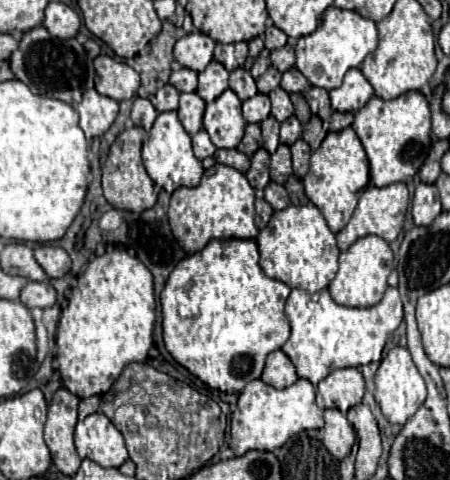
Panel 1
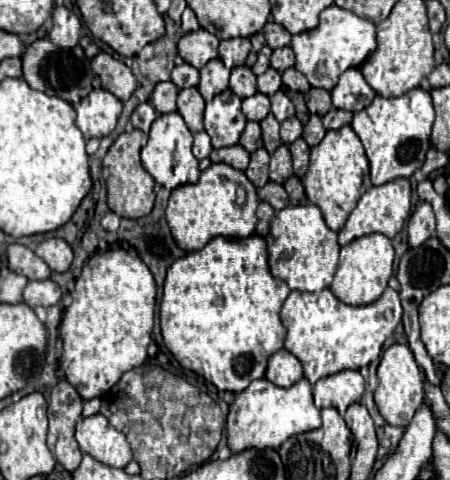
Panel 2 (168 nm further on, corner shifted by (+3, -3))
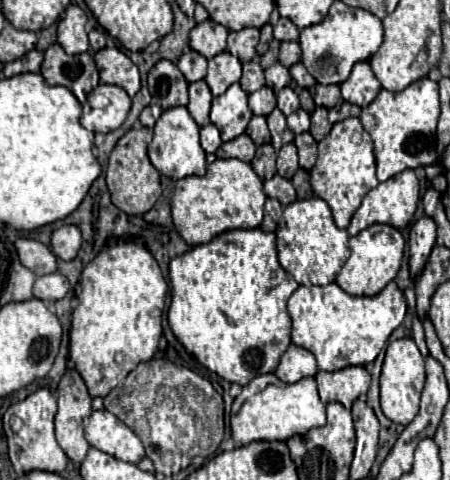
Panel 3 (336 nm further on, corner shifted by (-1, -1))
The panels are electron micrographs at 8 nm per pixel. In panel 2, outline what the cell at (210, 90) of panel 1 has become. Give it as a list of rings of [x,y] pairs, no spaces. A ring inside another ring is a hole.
[[[219,58],[209,60],[201,68],[201,80],[197,86],[203,100],[211,102],[219,92],[227,90],[227,86],[229,86],[229,70],[223,66],[223,62]]]

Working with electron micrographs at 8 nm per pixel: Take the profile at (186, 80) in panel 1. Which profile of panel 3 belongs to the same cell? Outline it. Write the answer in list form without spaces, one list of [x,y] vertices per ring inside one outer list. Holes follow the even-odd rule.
[[[187,50],[179,62],[177,62],[179,70],[183,72],[183,76],[187,78],[187,82],[197,82],[197,80],[203,80],[205,74],[207,74],[207,58],[201,56],[199,52],[195,50]]]

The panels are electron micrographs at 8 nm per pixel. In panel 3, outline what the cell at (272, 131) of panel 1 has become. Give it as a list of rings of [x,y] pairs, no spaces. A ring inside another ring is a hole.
[[[275,108],[275,110],[267,116],[267,122],[269,122],[269,130],[271,130],[271,144],[273,144],[275,152],[277,152],[277,150],[283,146],[283,132],[287,130],[285,114]]]

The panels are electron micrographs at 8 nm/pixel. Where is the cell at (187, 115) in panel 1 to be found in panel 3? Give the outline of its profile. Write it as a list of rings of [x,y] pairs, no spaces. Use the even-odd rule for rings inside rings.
[[[197,80],[197,82],[189,84],[189,104],[187,104],[187,110],[191,112],[193,120],[199,126],[209,124],[211,100],[213,100],[213,96],[211,96],[211,90],[209,90],[205,80]]]

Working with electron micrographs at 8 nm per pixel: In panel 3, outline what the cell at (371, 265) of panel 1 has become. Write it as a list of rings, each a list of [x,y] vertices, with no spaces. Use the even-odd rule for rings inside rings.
[[[373,224],[365,228],[363,232],[359,232],[357,236],[353,236],[349,240],[349,248],[351,248],[351,256],[343,264],[337,276],[337,284],[351,296],[375,296],[397,276],[401,260],[403,260],[405,238],[393,226]]]

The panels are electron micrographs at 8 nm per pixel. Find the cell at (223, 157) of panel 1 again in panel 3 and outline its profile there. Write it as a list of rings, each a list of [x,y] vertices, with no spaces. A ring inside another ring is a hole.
[[[241,134],[239,138],[221,144],[215,154],[217,158],[239,158],[243,162],[251,162],[251,158],[255,156],[255,144],[247,134]]]

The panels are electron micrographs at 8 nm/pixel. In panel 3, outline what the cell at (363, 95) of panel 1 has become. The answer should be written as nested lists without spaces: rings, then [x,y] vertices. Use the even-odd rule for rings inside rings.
[[[357,62],[351,70],[351,76],[341,84],[343,98],[361,108],[373,102],[379,90],[381,90],[381,84],[375,78],[369,62]]]

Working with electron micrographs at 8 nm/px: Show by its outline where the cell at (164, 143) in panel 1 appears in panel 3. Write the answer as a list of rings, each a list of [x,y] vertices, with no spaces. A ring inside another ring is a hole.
[[[177,106],[161,114],[161,118],[155,124],[153,142],[149,144],[149,160],[163,176],[173,178],[173,180],[205,174],[207,162],[205,162],[205,150],[199,144],[199,126],[191,118],[185,106]]]

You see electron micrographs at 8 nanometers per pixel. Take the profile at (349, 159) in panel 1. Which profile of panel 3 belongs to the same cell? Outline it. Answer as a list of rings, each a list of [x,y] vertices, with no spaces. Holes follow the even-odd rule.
[[[345,118],[333,124],[331,134],[319,142],[319,158],[311,168],[311,188],[329,204],[339,228],[349,226],[351,216],[361,206],[361,200],[377,184],[379,180],[375,176],[373,142],[371,136],[363,130],[359,118]]]

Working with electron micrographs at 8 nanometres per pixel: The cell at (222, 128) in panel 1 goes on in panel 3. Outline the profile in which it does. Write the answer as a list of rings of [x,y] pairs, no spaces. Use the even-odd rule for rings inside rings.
[[[239,82],[231,84],[227,92],[213,98],[211,122],[219,126],[223,142],[229,142],[245,132],[253,112],[247,106],[247,94],[241,90]]]

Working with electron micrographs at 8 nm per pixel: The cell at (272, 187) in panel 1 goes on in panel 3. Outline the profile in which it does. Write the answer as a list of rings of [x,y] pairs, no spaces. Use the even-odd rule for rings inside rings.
[[[275,174],[271,180],[265,180],[265,194],[269,198],[277,198],[283,206],[287,206],[287,204],[297,200],[293,184],[287,178],[279,176],[279,174]]]

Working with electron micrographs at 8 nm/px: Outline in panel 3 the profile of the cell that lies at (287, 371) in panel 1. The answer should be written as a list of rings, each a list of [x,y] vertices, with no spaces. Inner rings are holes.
[[[291,344],[287,348],[287,352],[281,356],[281,362],[279,362],[275,374],[279,380],[283,380],[287,384],[297,382],[305,376],[315,376],[317,374],[315,356],[309,350]]]

